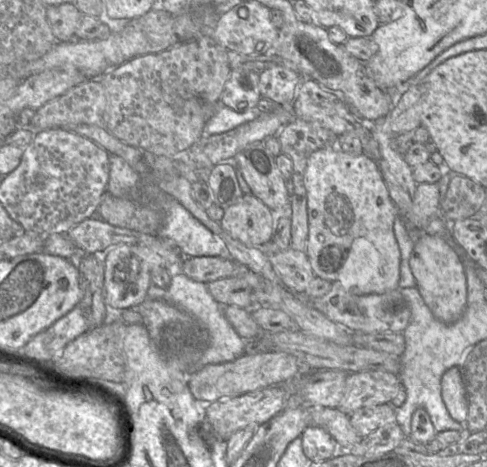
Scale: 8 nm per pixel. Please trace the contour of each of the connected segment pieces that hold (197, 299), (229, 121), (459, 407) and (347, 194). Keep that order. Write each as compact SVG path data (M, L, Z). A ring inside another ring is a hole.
M175 270L171 283L167 288L151 284L148 289L148 298L162 300L180 307L196 318L208 330L210 337L209 345L198 361L190 367L190 372L196 372L208 364L229 362L244 354L245 340L240 337L226 319L223 305L215 300L206 284L194 281L180 270Z
M218 104L215 112L205 126L205 135L216 135L228 132L236 127L249 123L263 116L255 107L247 112L237 112L225 105Z
M453 366L444 373L441 393L450 416L459 423L466 423L467 394L459 367Z
M337 147L320 149L313 152L308 158L304 184L307 192L307 210L309 220L309 233L305 243L305 252L316 277L328 280L332 283L338 280L348 291L350 291L350 287L372 287L372 289L369 289L369 293L383 294L388 291L398 289L401 253L393 229L398 209L389 196L387 186L382 178L377 163L368 158L364 153L360 155L352 155L341 151Z

